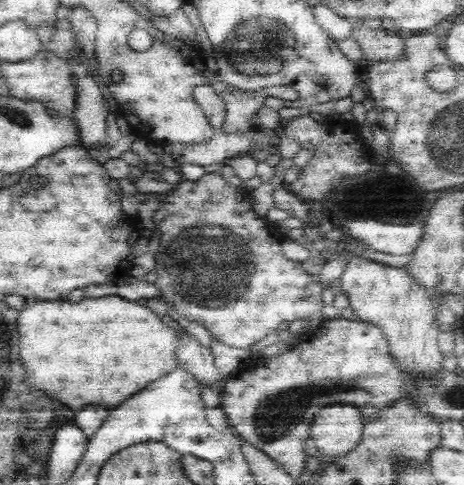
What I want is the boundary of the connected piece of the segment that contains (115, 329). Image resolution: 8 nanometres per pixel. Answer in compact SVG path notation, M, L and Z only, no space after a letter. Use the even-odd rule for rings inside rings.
M117 295L104 296L104 298L94 298L94 300L92 300L92 298L84 298L82 299L82 302L78 302L78 304L72 304L72 302L68 300L46 301L40 299L38 301L28 301L26 307L19 311L18 332L20 332L20 360L22 360L24 368L26 368L26 382L28 382L28 386L46 392L46 396L60 400L62 404L66 404L66 406L72 408L72 410L82 410L82 408L88 406L88 404L100 404L100 406L106 406L106 408L110 408L110 406L114 408L114 406L118 406L118 404L124 402L122 398L130 398L130 396L134 396L136 392L140 392L142 388L146 388L150 382L154 382L154 380L158 380L158 378L167 376L170 374L171 370L174 370L179 366L176 358L178 332L172 330L172 328L168 328L168 326L166 326L166 324L164 324L164 322L162 322L162 320L160 320L160 318L158 318L149 307L140 305L137 301L118 298ZM110 374L112 374L112 378L116 378L114 374L118 374L118 382L120 382L120 384L100 384L100 382L104 382L106 376L108 376L108 380L110 380Z

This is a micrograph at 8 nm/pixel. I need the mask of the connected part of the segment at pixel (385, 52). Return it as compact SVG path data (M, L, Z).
M354 26L351 30L360 45L362 56L372 62L396 62L402 58L405 49L404 39L389 35L384 28L371 29L366 26Z

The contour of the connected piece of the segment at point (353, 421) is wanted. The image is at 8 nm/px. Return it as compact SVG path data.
M340 403L321 408L310 426L310 435L314 439L311 446L316 447L328 461L344 456L361 441L362 426L365 426L365 419L356 405Z

